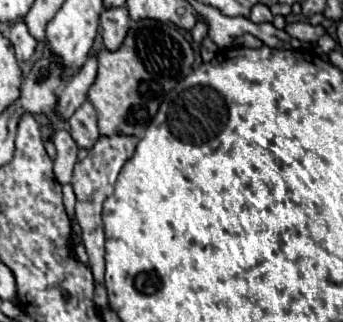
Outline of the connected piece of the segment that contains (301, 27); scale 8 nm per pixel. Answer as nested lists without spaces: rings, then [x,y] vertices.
[[[296,21],[296,23],[288,23],[286,25],[286,33],[290,33],[292,37],[296,37],[300,41],[316,43],[318,37],[324,35],[324,27],[322,25],[310,25],[306,21]]]

